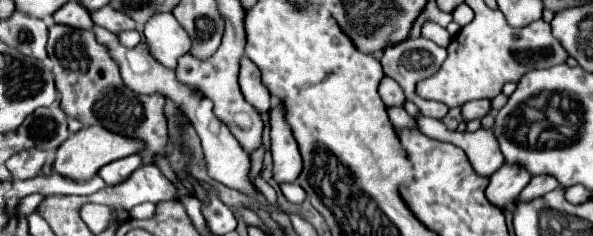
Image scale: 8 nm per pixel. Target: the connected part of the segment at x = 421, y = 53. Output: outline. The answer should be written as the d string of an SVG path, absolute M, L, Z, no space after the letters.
M407 38L407 40L399 42L399 44L387 46L385 52L383 52L381 64L383 64L383 72L385 72L385 76L391 76L391 78L403 88L407 100L413 102L413 104L421 110L423 116L443 118L443 116L449 112L449 108L447 108L445 104L441 104L441 102L421 98L421 96L415 92L415 86L417 86L417 82L421 82L421 80L433 76L433 74L441 68L441 64L445 62L445 58L447 58L447 50L441 48L441 46L437 46L435 42L425 40L425 38Z

